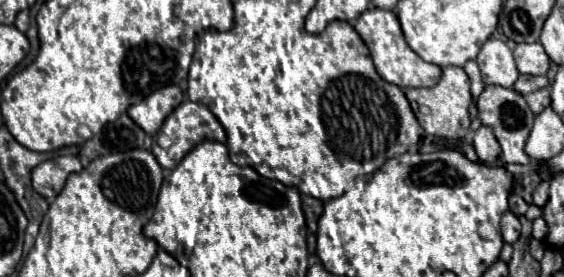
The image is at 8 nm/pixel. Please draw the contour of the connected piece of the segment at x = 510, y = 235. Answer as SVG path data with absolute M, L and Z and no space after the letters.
M506 211L502 215L502 223L500 225L502 225L502 237L504 237L504 241L506 243L514 243L518 239L518 235L520 235L520 221L518 221L518 217L512 215L510 211Z

